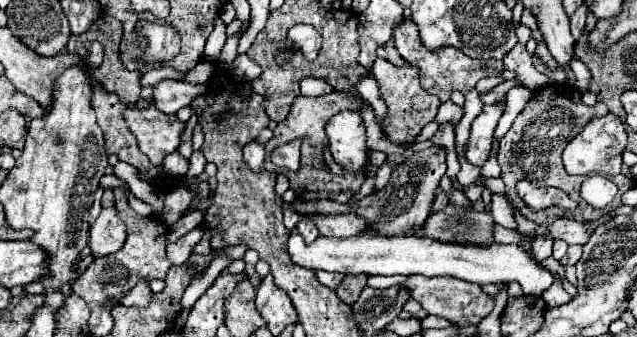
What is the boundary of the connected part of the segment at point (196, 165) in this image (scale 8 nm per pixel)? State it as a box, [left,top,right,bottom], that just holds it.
[186,151,206,179]

